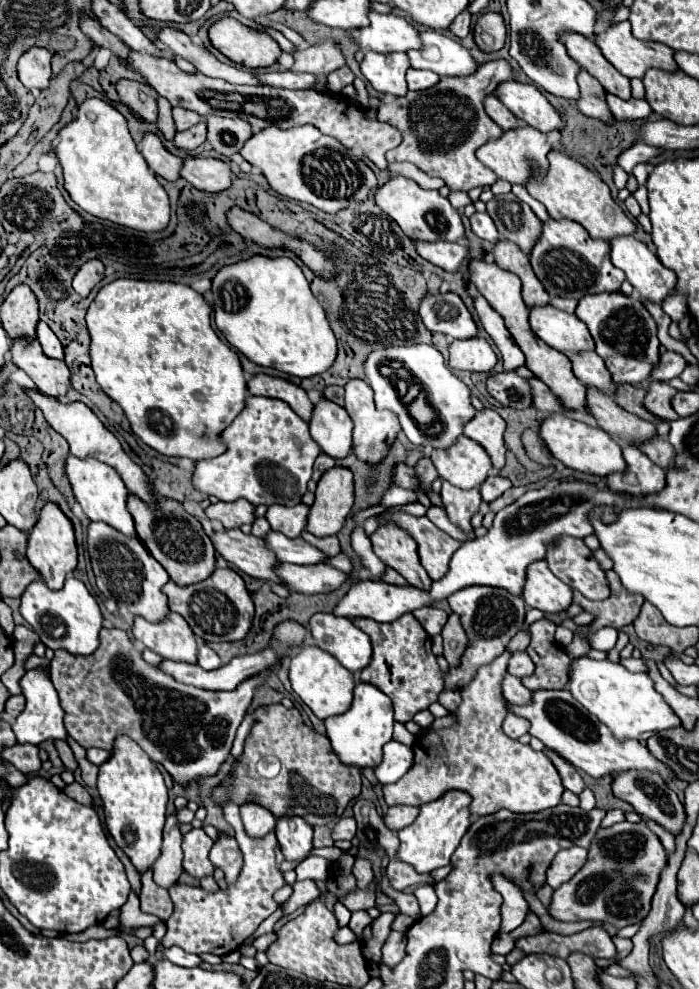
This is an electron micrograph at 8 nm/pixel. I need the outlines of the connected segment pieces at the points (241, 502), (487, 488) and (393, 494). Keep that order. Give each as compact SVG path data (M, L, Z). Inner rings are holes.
M237 499L237 501L231 501L231 503L223 503L223 501L217 501L217 503L211 503L205 513L211 521L219 521L225 529L235 529L235 527L241 527L243 523L253 523L253 505L245 499Z
M489 475L485 479L485 483L481 485L481 497L485 503L501 497L507 489L511 489L511 481L507 477L501 477L501 475Z
M393 485L393 487L389 487L389 489L383 493L383 497L381 497L381 501L379 501L379 507L403 505L403 503L409 503L409 501L413 501L413 499L417 499L413 491L407 491L407 489L401 489L401 487L395 487L395 485Z

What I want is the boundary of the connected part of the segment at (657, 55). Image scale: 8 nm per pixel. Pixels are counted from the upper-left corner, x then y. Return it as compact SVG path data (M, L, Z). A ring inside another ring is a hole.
M629 21L611 23L605 31L595 33L595 35L593 35L593 41L597 41L597 47L601 49L603 57L605 57L619 73L623 73L623 75L629 77L629 79L633 79L633 77L639 77L639 79L641 79L649 67L661 67L661 69L665 69L665 71L675 71L675 67L677 67L677 63L675 63L675 59L673 59L673 49L669 49L667 45L655 43L655 41L637 39L637 37L631 33Z

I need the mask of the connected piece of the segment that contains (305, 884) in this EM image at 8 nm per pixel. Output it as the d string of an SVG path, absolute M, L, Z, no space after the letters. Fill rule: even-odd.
M305 879L305 881L295 881L293 885L293 895L285 901L285 915L293 913L297 907L307 905L311 901L315 901L317 897L321 897L321 891L317 887L317 881L313 879Z

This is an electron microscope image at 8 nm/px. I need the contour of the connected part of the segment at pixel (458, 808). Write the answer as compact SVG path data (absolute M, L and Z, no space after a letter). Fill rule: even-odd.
M451 789L443 797L421 805L417 819L397 833L397 837L401 841L399 853L397 853L399 859L413 865L415 871L419 871L419 873L431 873L437 867L449 865L451 855L455 853L455 849L461 843L461 837L465 835L465 831L471 825L471 811L469 811L471 801L473 801L473 797L469 793Z

